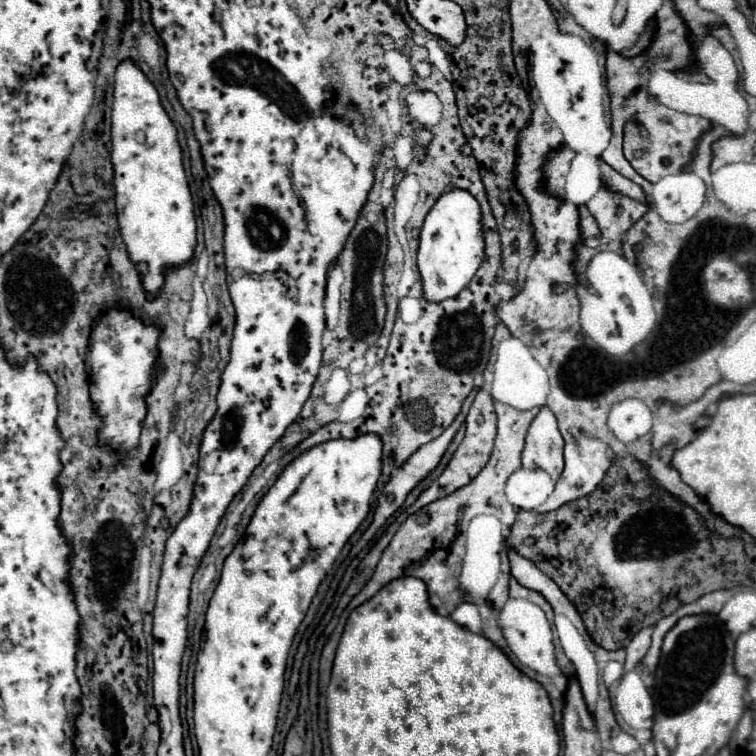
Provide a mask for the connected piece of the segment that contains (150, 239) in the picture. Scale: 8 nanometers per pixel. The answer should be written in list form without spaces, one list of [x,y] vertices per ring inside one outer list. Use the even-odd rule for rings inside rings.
[[[124,59],[116,67],[112,163],[122,239],[130,251],[132,263],[142,269],[142,283],[148,299],[152,299],[164,283],[164,269],[190,261],[196,245],[196,217],[176,127],[164,111],[156,87],[132,59]]]

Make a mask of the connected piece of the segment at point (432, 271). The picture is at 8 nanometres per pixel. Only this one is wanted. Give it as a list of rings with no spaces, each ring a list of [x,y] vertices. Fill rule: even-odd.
[[[466,189],[444,193],[424,219],[418,247],[418,269],[424,283],[424,297],[428,301],[442,301],[454,297],[470,283],[480,263],[484,261],[484,231],[482,211],[476,197]]]

